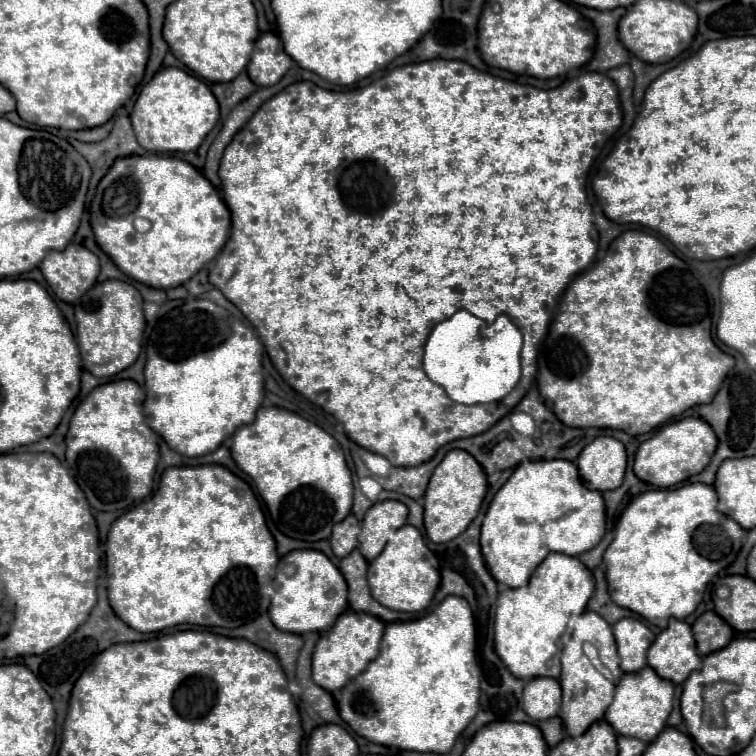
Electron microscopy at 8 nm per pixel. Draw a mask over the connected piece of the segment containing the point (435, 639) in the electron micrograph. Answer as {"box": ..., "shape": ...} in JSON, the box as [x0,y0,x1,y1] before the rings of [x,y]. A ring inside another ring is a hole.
{"box":[338,595,481,755],"shape":[[[450,595],[422,619],[388,623],[380,645],[382,651],[376,661],[372,661],[372,665],[368,665],[360,677],[354,677],[338,693],[340,717],[352,727],[352,731],[372,743],[402,751],[438,755],[450,753],[458,735],[466,729],[480,708],[481,672],[477,660],[476,627],[468,601],[464,597]]]}

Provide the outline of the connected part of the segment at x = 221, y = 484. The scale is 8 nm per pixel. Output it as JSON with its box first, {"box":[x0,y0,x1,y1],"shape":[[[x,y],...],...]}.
{"box":[106,465,276,633],"shape":[[[222,465],[168,467],[160,477],[158,491],[110,527],[106,543],[108,601],[114,613],[140,633],[154,633],[182,623],[234,629],[268,611],[276,565],[274,537],[248,483]]]}

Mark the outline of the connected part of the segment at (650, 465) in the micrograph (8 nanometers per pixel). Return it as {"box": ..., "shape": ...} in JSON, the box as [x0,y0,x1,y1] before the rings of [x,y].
{"box":[634,417,718,487],"shape":[[[684,417],[680,421],[668,423],[662,429],[656,431],[656,435],[648,441],[644,441],[634,459],[634,473],[644,483],[656,485],[656,487],[674,487],[682,481],[686,481],[690,475],[696,475],[706,469],[710,463],[714,451],[718,447],[718,437],[714,435],[712,427],[698,417]]]}

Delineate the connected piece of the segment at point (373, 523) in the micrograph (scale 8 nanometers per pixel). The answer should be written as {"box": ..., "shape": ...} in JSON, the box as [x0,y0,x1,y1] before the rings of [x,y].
{"box":[360,501,408,561],"shape":[[[382,501],[368,509],[362,521],[360,533],[360,553],[372,561],[380,555],[386,545],[386,533],[398,529],[406,523],[408,507],[400,501]]]}

